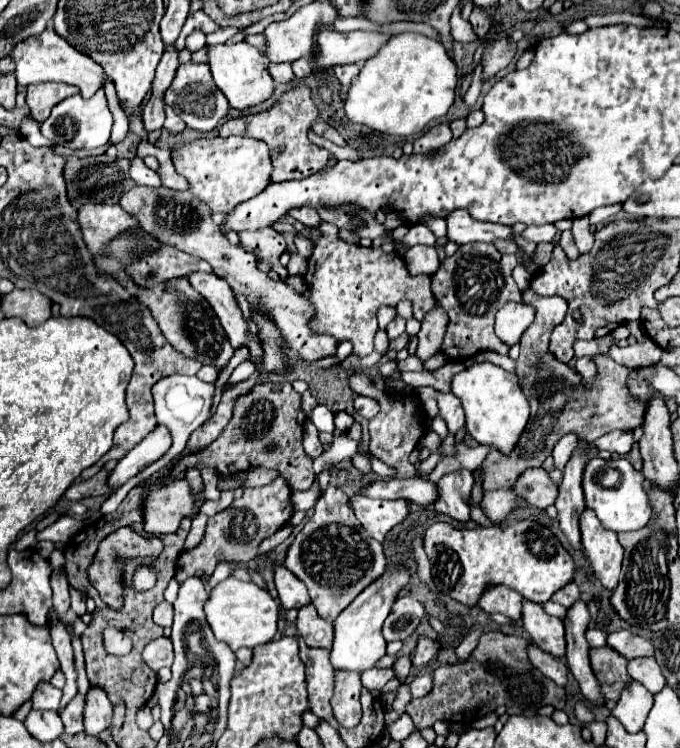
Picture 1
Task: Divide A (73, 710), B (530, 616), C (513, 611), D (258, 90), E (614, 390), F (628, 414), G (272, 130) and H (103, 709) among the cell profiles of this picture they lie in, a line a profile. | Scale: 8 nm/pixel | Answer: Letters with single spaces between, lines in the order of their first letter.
A
B
C
D
E F
G
H

